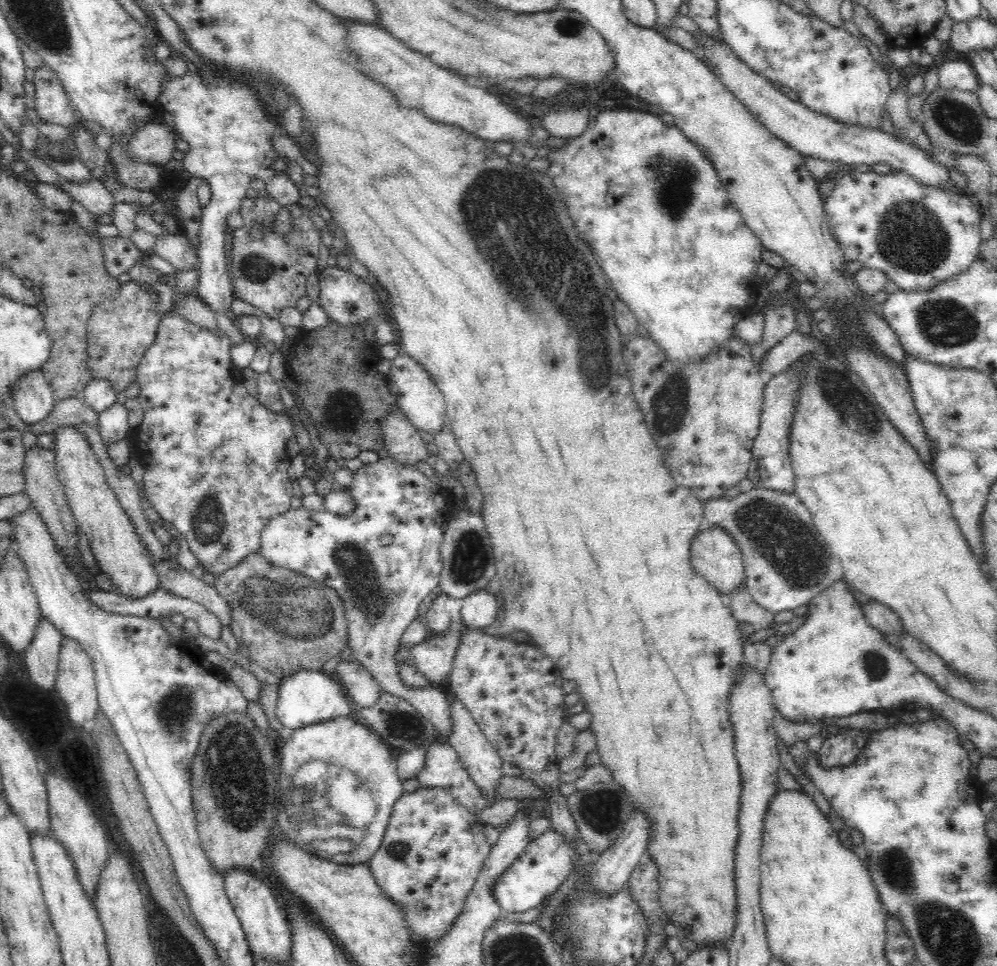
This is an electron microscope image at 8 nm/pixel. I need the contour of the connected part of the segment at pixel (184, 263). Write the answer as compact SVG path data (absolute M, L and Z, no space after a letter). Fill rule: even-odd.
M183 233L156 237L152 254L168 261L178 274L199 268L196 249Z

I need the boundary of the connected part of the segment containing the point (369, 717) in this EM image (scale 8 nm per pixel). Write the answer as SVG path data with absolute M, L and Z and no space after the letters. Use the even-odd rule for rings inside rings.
M382 691L374 706L354 708L354 718L358 723L373 731L390 747L399 747L406 751L420 744L431 743L438 737L435 727L420 712L416 711L407 700Z

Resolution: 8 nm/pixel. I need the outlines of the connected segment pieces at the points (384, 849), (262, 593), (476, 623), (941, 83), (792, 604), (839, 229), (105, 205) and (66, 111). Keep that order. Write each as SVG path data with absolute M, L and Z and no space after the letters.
M420 787L412 793L404 792L394 802L379 850L365 862L382 892L405 914L411 941L417 946L430 946L450 930L490 855L492 847L482 831L482 823L476 820L475 813L459 805L442 788Z
M258 551L215 578L212 585L235 610L234 620L242 630L243 644L250 652L249 656L268 672L282 678L296 670L322 670L328 660L346 650L349 642L345 610L333 588L293 570L274 566Z
M480 589L471 592L462 603L461 620L472 629L483 629L497 623L496 620L496 598L487 592L486 589Z
M968 60L948 61L938 66L938 87L950 90L950 88L964 91L972 91L978 88L979 78L976 76L972 65Z
M754 487L748 492L741 492L732 500L728 499L729 497L722 496L703 502L704 523L707 526L722 527L734 539L743 552L745 587L752 594L754 602L768 612L776 614L808 604L822 590L843 578L841 562L830 552L826 540L815 527L809 510L795 494Z
M891 169L887 174L852 170L838 177L830 194L824 198L826 223L833 238L843 248L845 260L858 261L863 267L882 270L888 280L903 292L922 292L938 286L937 282L966 272L980 254L980 207L958 187L932 187L908 175L906 171Z
M92 178L86 182L70 182L58 179L59 188L68 193L71 198L80 202L88 212L96 215L107 213L113 218L115 207L112 193L106 189L101 179Z
M46 66L34 69L35 111L40 121L68 127L74 121L74 110L61 80Z

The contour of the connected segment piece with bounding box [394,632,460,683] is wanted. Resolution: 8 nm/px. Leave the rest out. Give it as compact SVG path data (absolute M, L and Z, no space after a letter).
M446 632L441 635L430 635L418 646L398 646L396 662L410 661L418 668L428 682L438 682L447 678L452 670L456 650L460 642L460 632Z

